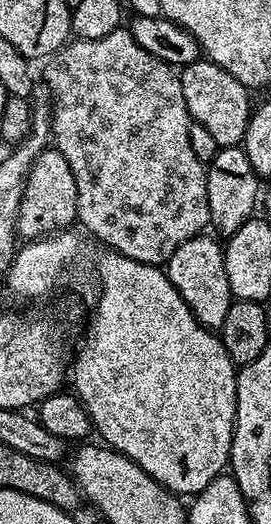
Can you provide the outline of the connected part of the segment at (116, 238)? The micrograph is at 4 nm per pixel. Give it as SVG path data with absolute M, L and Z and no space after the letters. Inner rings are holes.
M123 27L112 31L112 35L104 35L104 39L74 39L62 46L45 62L46 70L42 77L46 80L46 89L54 100L52 104L52 145L68 159L68 167L72 167L72 179L76 179L76 207L78 208L79 226L83 225L98 241L103 241L107 250L119 253L140 263L148 263L159 267L165 266L167 259L188 239L199 236L202 228L210 225L208 211L208 187L206 186L207 166L196 159L196 151L192 151L190 138L190 112L188 103L184 103L184 87L182 78L176 72L175 66L156 59L156 55L148 55L140 43L130 33L129 28Z

